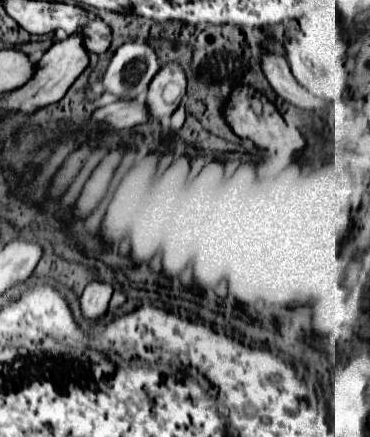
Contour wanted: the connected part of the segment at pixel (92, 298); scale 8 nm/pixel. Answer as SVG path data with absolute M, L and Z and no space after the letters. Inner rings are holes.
M100 282L88 284L82 298L80 298L80 308L82 308L84 320L94 322L94 320L102 318L108 310L110 296L112 296L112 286L100 284Z

